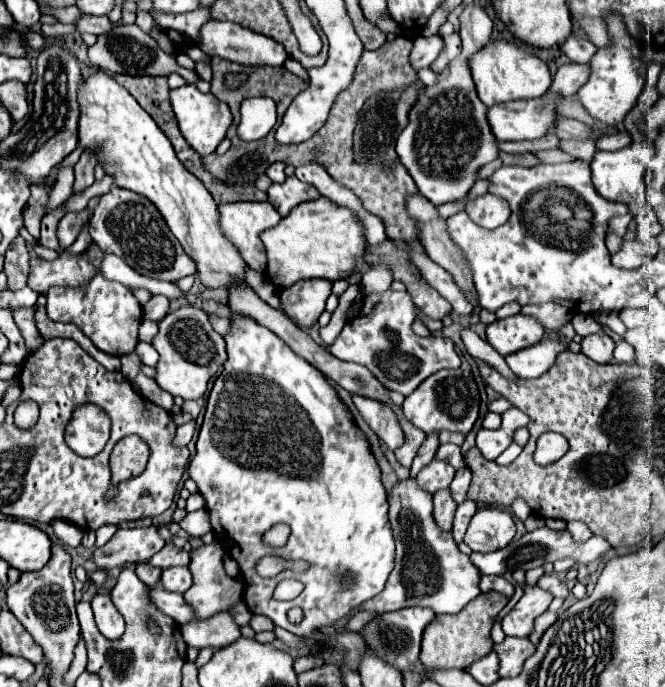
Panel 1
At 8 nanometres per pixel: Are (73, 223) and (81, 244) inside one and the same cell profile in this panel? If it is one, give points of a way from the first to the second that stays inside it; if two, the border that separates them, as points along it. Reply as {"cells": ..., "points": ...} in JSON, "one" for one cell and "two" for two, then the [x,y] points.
{"cells":"two","points":[[66,250],[67,248],[72,246],[72,244],[74,244],[82,228],[84,228],[84,225],[89,220]]}

